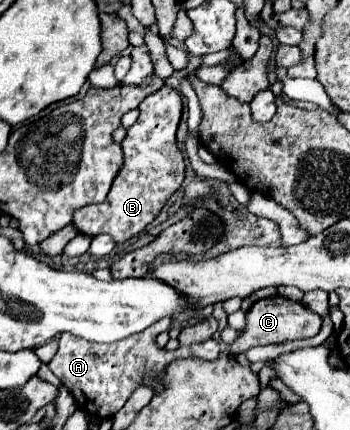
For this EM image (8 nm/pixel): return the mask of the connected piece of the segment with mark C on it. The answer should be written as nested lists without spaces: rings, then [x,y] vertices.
[[[271,296],[257,300],[249,312],[247,312],[247,334],[239,334],[239,338],[231,344],[231,354],[237,356],[243,350],[257,346],[257,344],[281,344],[289,340],[303,340],[311,338],[321,330],[321,316],[309,310],[305,304],[283,298],[283,296]]]

